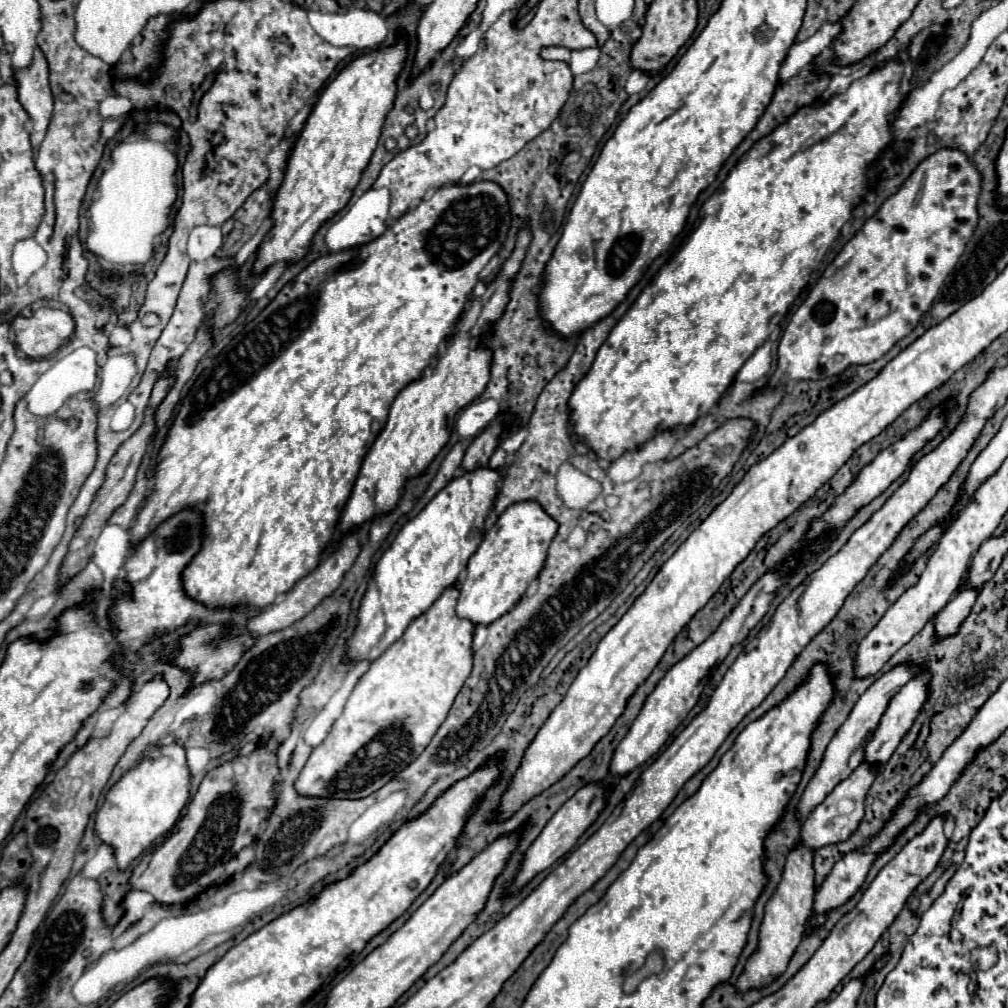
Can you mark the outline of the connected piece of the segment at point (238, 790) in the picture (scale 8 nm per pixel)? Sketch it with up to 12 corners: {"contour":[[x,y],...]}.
{"contour":[[277,755],[209,771],[129,887],[187,905],[253,843]]}

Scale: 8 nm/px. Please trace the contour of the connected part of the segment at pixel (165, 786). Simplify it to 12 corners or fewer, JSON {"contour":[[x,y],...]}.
{"contour":[[185,749],[125,773],[95,835],[125,871],[187,805]]}

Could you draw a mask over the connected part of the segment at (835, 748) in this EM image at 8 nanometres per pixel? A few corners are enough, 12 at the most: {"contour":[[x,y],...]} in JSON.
{"contour":[[893,667],[855,703],[797,805],[805,819],[863,763],[889,699],[919,673]]}

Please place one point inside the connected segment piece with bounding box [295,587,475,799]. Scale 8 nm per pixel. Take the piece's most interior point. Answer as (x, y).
(396, 708)

